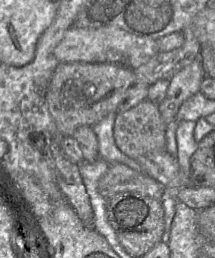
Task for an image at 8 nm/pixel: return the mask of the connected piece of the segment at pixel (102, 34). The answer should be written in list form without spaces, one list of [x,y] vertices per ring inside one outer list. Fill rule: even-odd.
[[[72,26],[54,49],[54,55],[60,63],[114,63],[135,70],[159,53],[157,40],[131,34],[117,26],[96,29]]]

